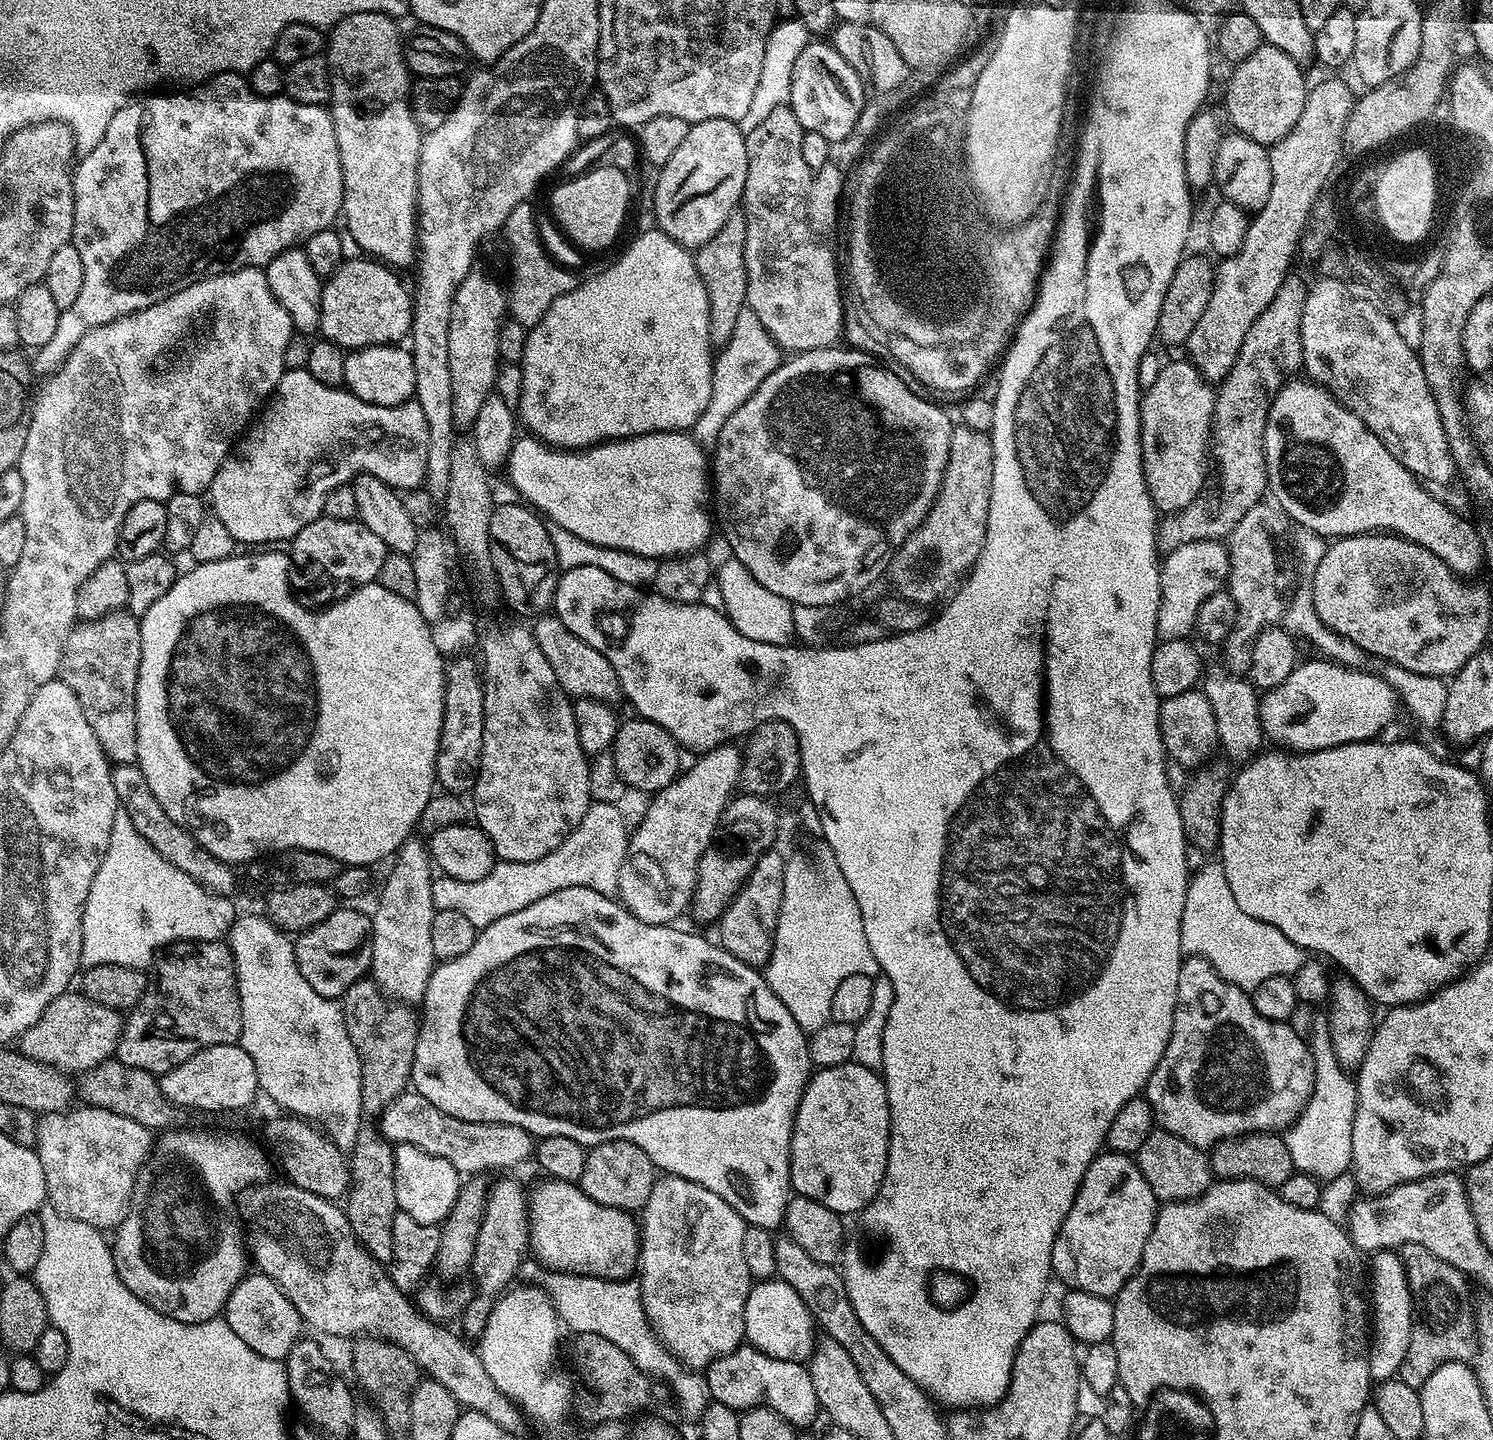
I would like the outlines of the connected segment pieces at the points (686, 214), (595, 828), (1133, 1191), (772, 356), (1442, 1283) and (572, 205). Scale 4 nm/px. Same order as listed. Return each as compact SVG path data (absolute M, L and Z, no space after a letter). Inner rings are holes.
M710 118L691 125L686 139L678 145L678 150L670 157L670 162L659 165L658 186L654 190L654 210L659 231L665 232L675 244L689 250L701 248L718 230L722 230L722 222L730 218L732 212L741 207L746 186L746 142L744 131L739 123L726 118Z
M594 802L578 827L553 852L534 862L500 860L484 878L476 882L462 882L443 874L437 875L432 881L432 907L438 912L454 910L472 924L476 921L476 914L468 914L466 910L480 910L480 914L490 912L502 918L506 914L526 910L526 906L534 906L534 902L558 890L574 886L615 897L620 891L620 871L629 839L630 828L625 813L621 809L619 812L612 804Z
M1101 1151L1090 1162L1080 1188L1062 1222L1052 1251L1055 1279L1090 1294L1115 1298L1142 1262L1142 1250L1154 1230L1158 1201L1142 1178L1135 1159L1123 1152Z
M745 306L738 314L738 322L734 325L734 334L724 348L719 349L712 366L712 385L710 386L710 402L706 410L698 418L698 422L690 429L695 436L696 443L701 446L715 445L717 438L722 434L722 426L746 398L750 398L766 382L770 374L779 368L782 363L782 349L770 338L766 326L762 326L758 314L750 307Z
M1404 1244L1398 1250L1404 1263L1408 1289L1412 1291L1412 1329L1410 1346L1402 1362L1398 1379L1406 1386L1421 1389L1438 1370L1438 1366L1450 1362L1468 1362L1476 1355L1476 1317L1474 1300L1468 1297L1466 1276L1447 1264L1438 1254L1430 1254L1426 1246ZM1466 1282L1466 1283L1465 1283Z
M593 166L587 172L573 175L572 180L560 184L552 192L552 216L560 223L560 228L580 248L608 248L616 240L624 215L628 212L628 180L619 168Z

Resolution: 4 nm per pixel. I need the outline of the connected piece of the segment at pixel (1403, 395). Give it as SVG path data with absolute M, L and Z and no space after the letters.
M1320 278L1308 289L1302 310L1303 371L1322 388L1327 388L1335 399L1349 408L1371 432L1421 481L1448 480L1457 475L1452 456L1448 452L1446 434L1438 418L1438 406L1432 397L1426 374L1417 349L1404 341L1396 329L1397 321L1383 307L1375 308L1368 300L1359 300L1348 289L1343 279Z

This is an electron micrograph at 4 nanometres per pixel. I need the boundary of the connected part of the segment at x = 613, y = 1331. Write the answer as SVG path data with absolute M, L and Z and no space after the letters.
M532 1262L532 1265L530 1264L527 1265L527 1268L529 1267L528 1276L532 1279L529 1281L539 1288L541 1292L547 1294L561 1325L565 1329L573 1328L572 1332L576 1334L579 1332L600 1334L607 1341L614 1342L634 1362L634 1366L642 1374L648 1376L650 1381L655 1382L657 1385L658 1383L665 1384L672 1391L672 1396L676 1399L676 1404L680 1407L680 1412L686 1419L692 1420L692 1422L699 1421L704 1411L708 1409L708 1405L713 1403L707 1375L681 1364L661 1344L660 1339L652 1330L652 1323L649 1322L648 1315L644 1309L644 1300L640 1296L640 1286L635 1279L603 1280L597 1276L575 1276L572 1272L553 1272L536 1262Z

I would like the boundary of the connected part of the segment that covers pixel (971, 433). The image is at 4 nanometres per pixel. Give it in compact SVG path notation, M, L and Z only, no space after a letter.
M963 426L953 427L948 466L944 471L944 482L940 487L940 493L936 496L928 517L904 540L903 544L895 549L896 557L894 557L894 552L890 560L890 576L892 572L892 580L896 583L894 592L901 600L925 606L932 606L935 600L943 601L976 563L976 559L980 557L980 552L984 549L993 474L994 454L992 453L991 435Z

